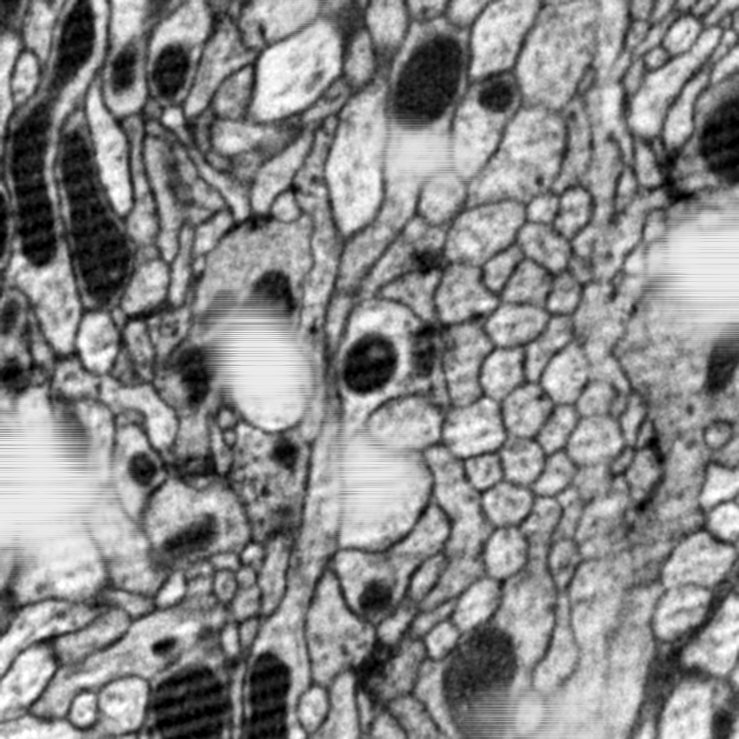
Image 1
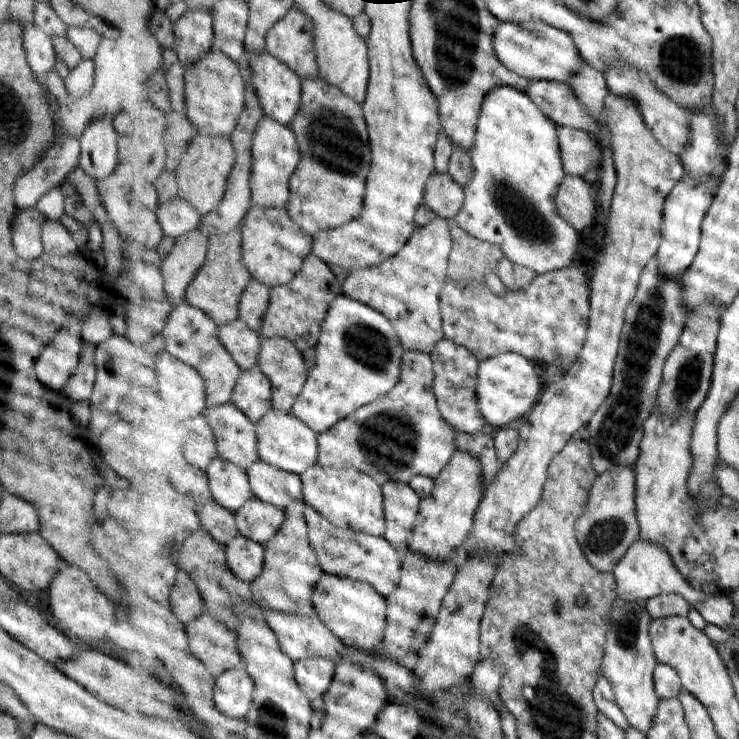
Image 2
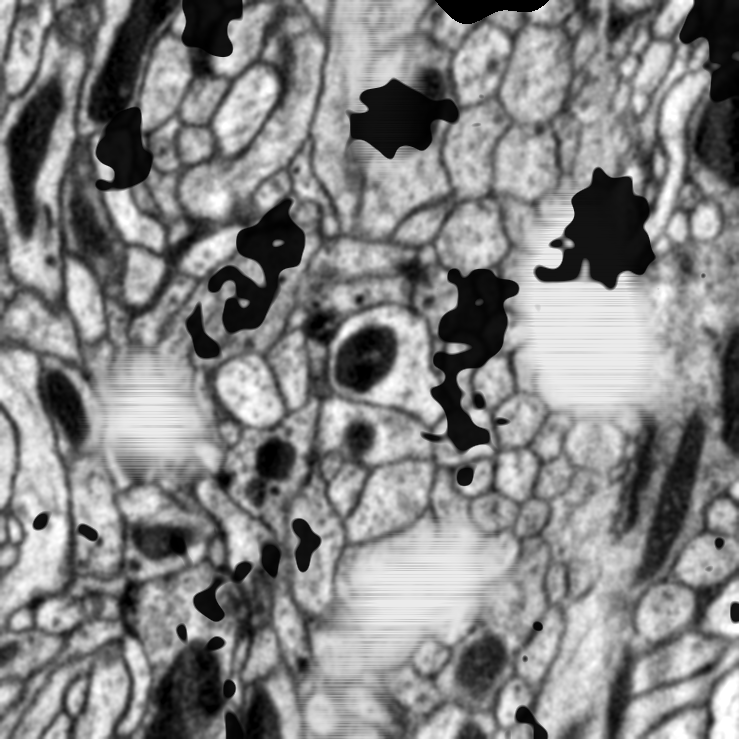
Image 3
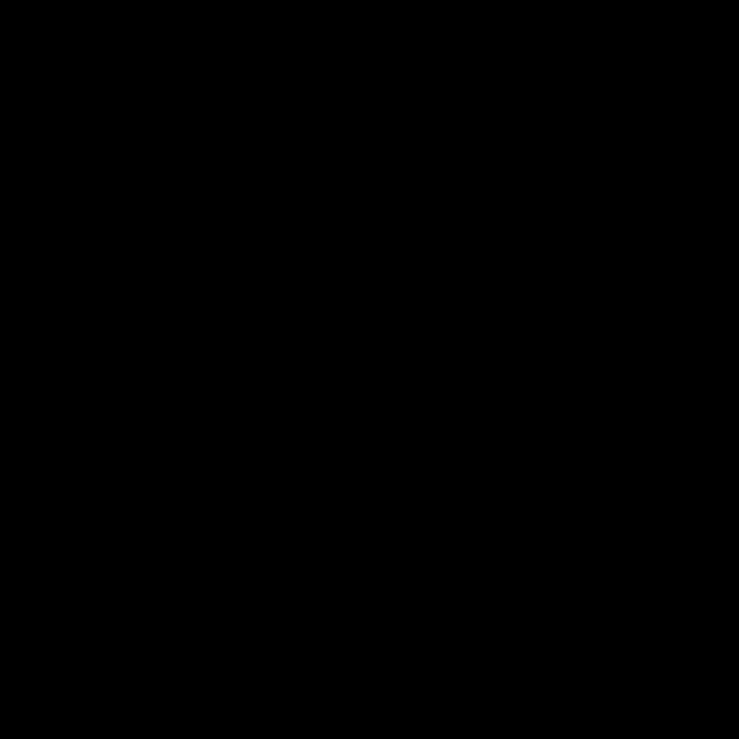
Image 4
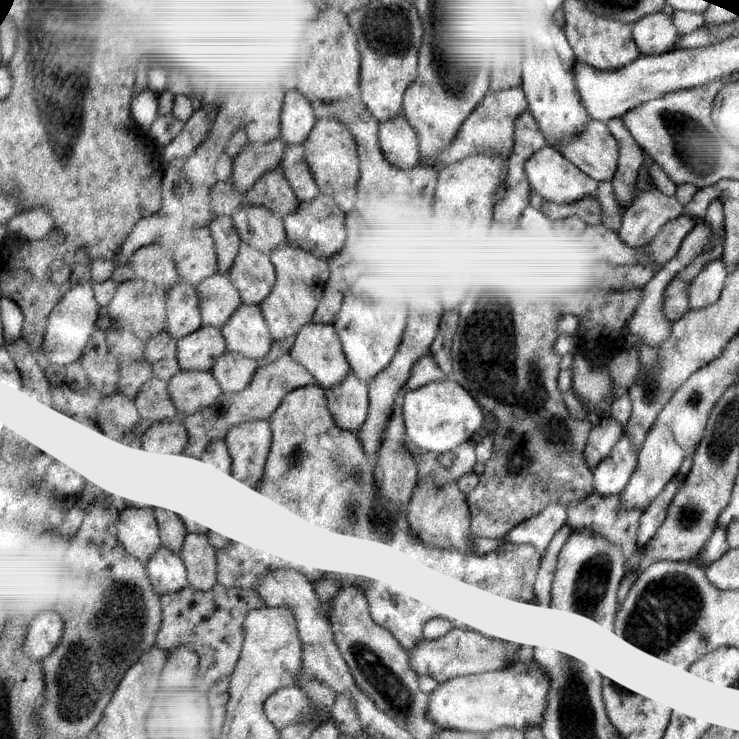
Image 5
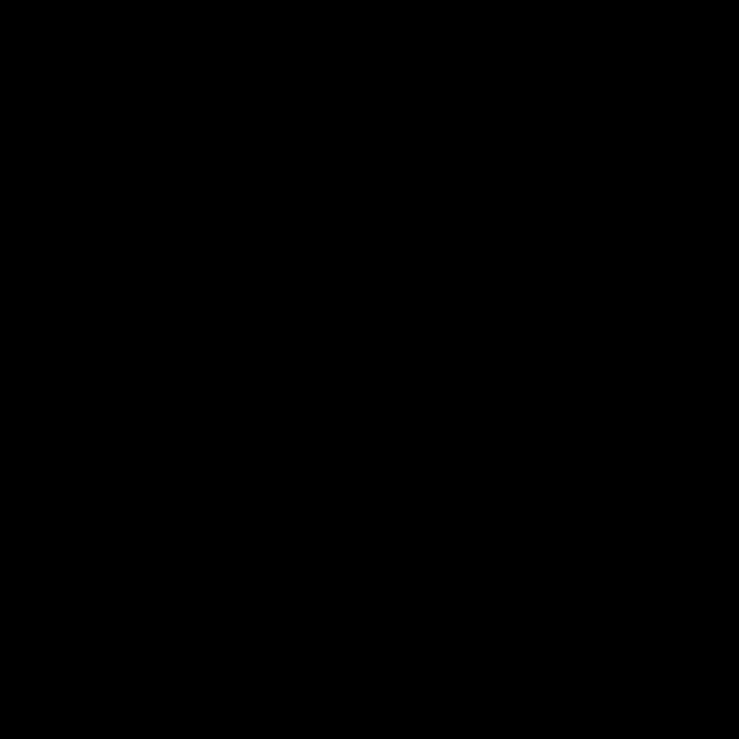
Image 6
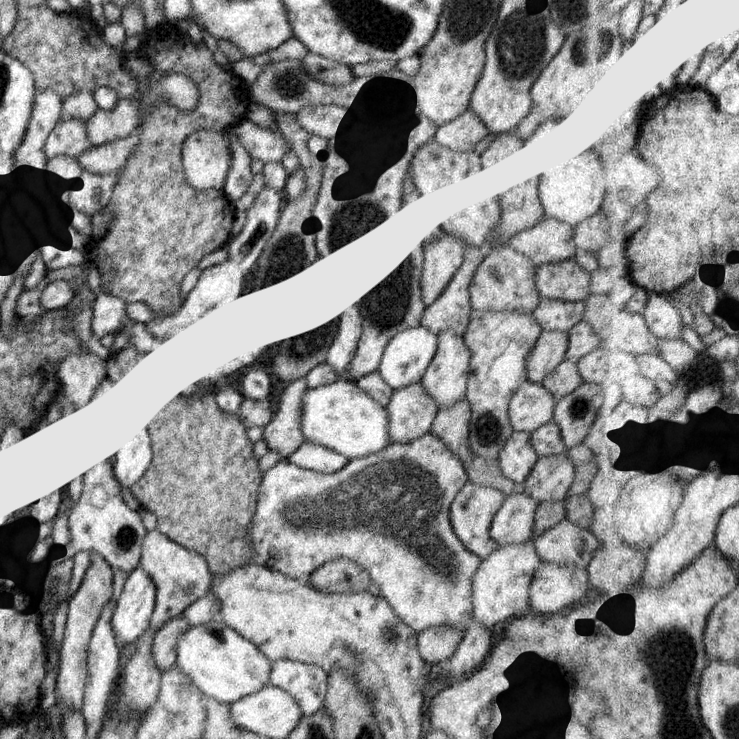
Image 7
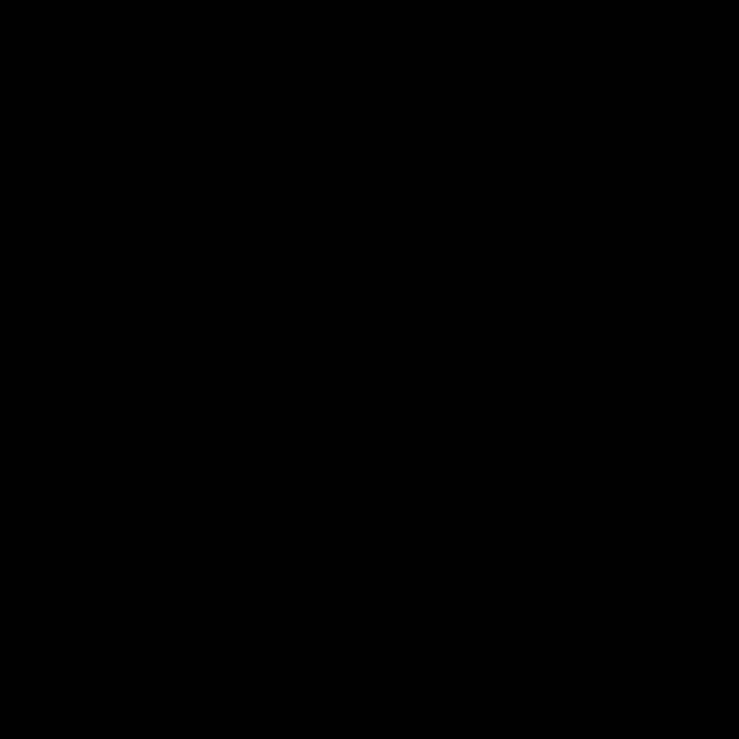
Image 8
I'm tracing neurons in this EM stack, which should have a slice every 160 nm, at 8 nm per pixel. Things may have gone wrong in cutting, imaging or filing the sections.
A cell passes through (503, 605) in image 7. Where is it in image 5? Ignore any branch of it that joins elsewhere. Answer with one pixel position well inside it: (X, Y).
(165, 569)

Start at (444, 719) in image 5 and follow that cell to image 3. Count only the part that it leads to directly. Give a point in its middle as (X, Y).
(41, 502)

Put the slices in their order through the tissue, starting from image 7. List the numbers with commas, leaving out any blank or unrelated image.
7, 5, 1, 3, 2

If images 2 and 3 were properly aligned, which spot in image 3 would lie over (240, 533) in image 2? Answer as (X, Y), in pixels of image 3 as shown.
(498, 533)

